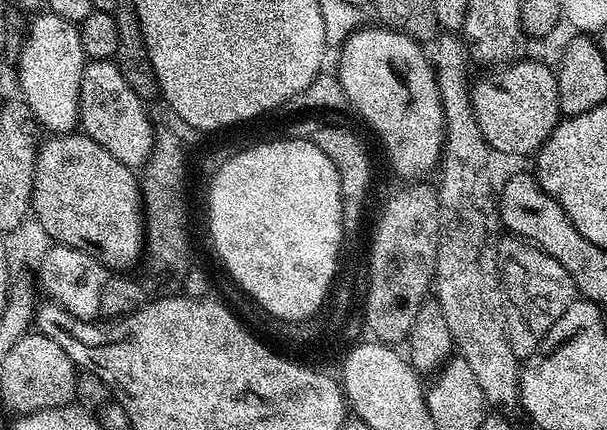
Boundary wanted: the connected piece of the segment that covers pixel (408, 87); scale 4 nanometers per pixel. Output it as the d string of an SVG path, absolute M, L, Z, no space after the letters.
M383 24L376 26L361 25L339 47L340 70L338 77L346 92L349 103L376 129L378 137L388 149L388 158L392 166L404 180L424 180L428 173L437 169L444 149L444 109L438 84L436 70L432 67L431 57L425 47L397 30L389 30Z

